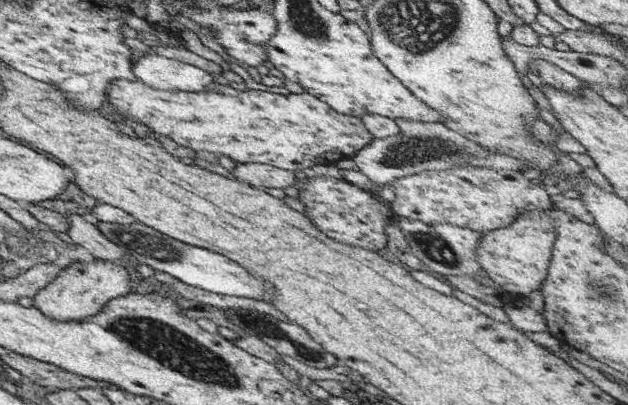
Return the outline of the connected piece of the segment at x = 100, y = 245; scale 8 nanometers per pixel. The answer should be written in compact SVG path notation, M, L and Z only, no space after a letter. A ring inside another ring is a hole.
M88 213L70 214L67 219L66 235L74 242L74 245L83 247L94 258L113 262L128 255L100 234L100 229L97 229Z

